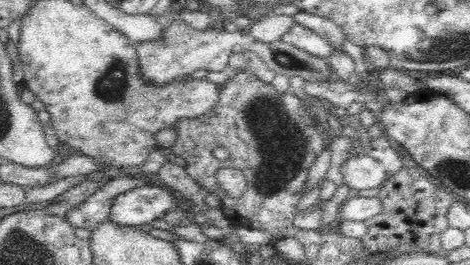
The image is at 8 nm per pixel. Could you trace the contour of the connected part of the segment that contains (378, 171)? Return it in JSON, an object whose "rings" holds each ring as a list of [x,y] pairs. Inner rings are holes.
{"rings":[[[367,154],[358,159],[348,159],[342,165],[341,173],[349,189],[357,190],[379,188],[388,178],[384,167]]]}

